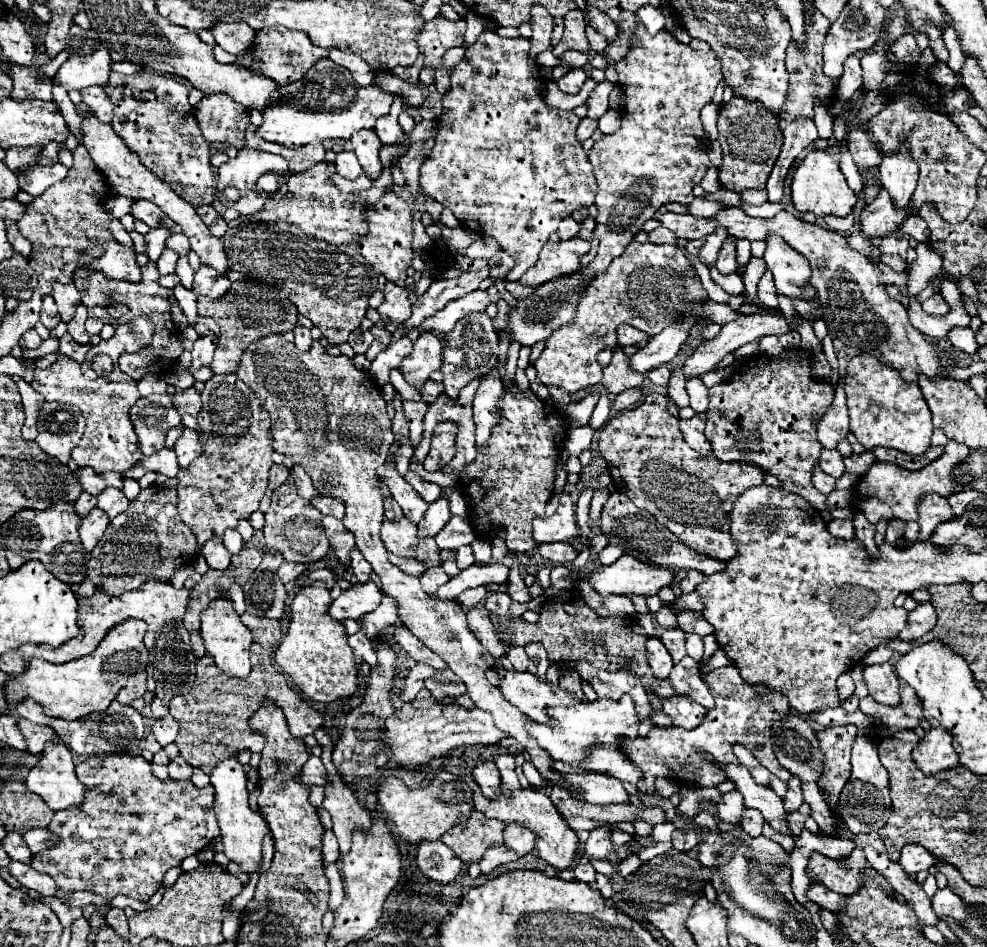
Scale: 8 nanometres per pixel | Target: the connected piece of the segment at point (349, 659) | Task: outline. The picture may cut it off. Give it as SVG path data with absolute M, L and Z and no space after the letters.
M324 585L302 587L290 605L288 631L274 653L278 667L290 675L290 679L308 699L318 703L332 703L336 699L352 697L358 689L358 669L348 645L348 635L344 625L328 615L330 603L330 589Z

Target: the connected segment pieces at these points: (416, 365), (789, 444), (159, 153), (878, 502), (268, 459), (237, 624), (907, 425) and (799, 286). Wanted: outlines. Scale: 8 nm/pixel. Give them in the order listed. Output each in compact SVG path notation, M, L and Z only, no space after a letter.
M432 331L422 333L414 343L412 353L406 355L398 367L404 379L416 389L420 389L424 381L430 377L430 373L442 367L442 355L446 345L448 343L442 335L436 335Z
M784 349L780 355L772 357L766 353L758 353L740 363L734 379L728 383L720 383L710 389L710 407L706 411L706 439L712 445L712 453L720 461L740 461L754 463L756 467L774 473L786 491L802 495L812 503L818 511L828 511L832 519L852 519L854 511L850 507L830 507L826 503L826 495L822 495L812 483L812 469L820 457L822 445L816 439L816 425L824 411L830 407L834 397L834 387L828 381L818 381L810 371L812 357L806 349Z
M138 71L134 75L114 73L104 85L114 105L112 127L122 135L126 145L146 163L154 175L174 187L174 191L190 205L200 207L212 203L216 195L216 175L212 169L212 143L202 137L194 107L188 103L188 85L172 75Z
M948 441L944 447L942 457L932 461L930 465L918 469L918 471L908 471L898 467L896 463L874 463L866 475L862 475L856 483L856 491L852 497L852 507L856 511L862 511L870 523L878 523L880 519L904 519L904 521L918 521L918 503L926 493L938 493L942 497L952 495L954 491L954 481L952 481L952 469L970 453L970 449L962 443Z
M224 373L224 375L212 375L212 379L206 381L206 387L202 391L202 409L196 415L198 419L198 433L200 433L200 445L204 453L188 467L180 469L178 473L178 515L182 521L194 531L196 535L196 553L202 555L202 545L212 537L224 537L226 529L236 529L240 519L248 519L250 513L258 509L260 499L264 497L266 485L268 485L268 471L274 465L272 461L272 427L270 417L260 405L254 391L238 379L236 373Z
M214 599L208 609L202 611L202 627L200 627L206 651L214 657L216 667L226 673L228 677L246 677L250 673L250 643L252 633L246 625L242 625L240 615L234 611L232 601L228 599Z
M862 355L850 359L844 389L848 395L850 431L866 449L892 447L908 455L922 455L930 447L930 409L926 407L926 399L916 383L906 383L898 371L876 357Z
M768 235L764 261L774 275L774 283L780 295L790 297L792 301L802 299L802 291L810 283L810 263L798 255L790 245L786 245L778 235Z

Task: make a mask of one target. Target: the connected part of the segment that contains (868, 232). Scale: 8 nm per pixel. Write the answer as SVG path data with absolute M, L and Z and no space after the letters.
M880 189L878 197L874 197L872 203L864 205L860 213L860 229L866 237L884 237L886 233L896 231L908 213L908 209L894 209L894 205L890 203L890 195Z

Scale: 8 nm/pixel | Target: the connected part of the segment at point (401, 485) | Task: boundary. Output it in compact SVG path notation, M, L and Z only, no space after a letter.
M382 465L378 469L378 475L380 475L380 479L386 481L386 485L390 489L390 495L402 507L406 519L410 519L412 523L420 523L422 517L426 515L428 503L410 487L410 483L404 481L404 477L396 469Z

